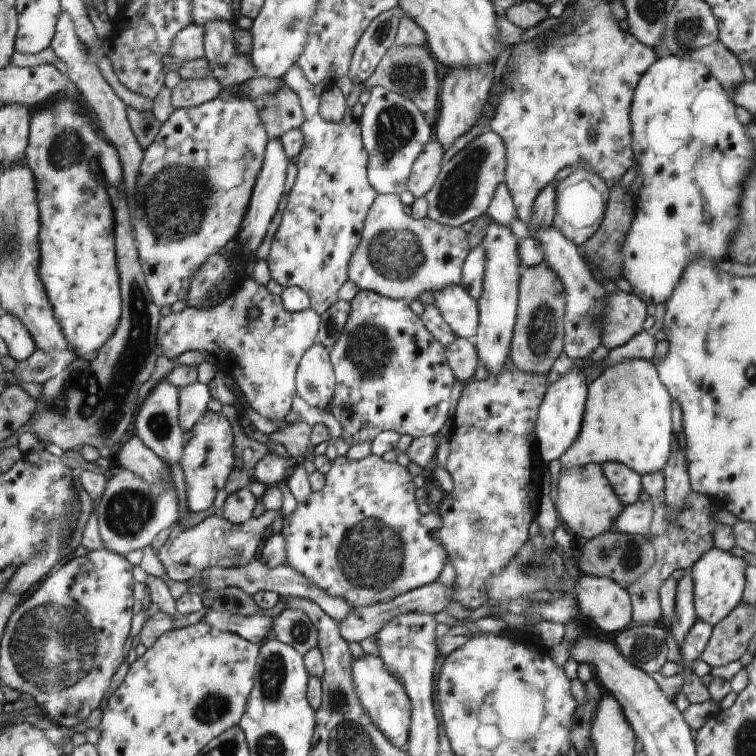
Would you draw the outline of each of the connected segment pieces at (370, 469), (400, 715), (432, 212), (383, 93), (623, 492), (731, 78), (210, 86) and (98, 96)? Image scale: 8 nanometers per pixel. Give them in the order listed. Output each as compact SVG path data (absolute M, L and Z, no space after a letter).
M370 455L362 460L349 460L346 456L338 457L331 462L332 468L326 474L326 484L320 492L312 491L308 496L308 502L298 502L296 510L290 516L284 516L284 528L282 528L282 536L286 540L286 562L292 568L296 568L296 572L302 572L308 580L312 580L319 585L324 592L328 592L331 596L343 597L348 600L348 604L353 607L368 607L376 604L384 604L396 599L400 595L406 595L410 591L435 583L442 577L444 566L450 561L450 554L446 553L444 546L436 540L436 532L442 526L442 520L439 515L422 515L418 512L418 504L416 503L415 492L419 486L414 482L414 476L409 472L406 466L400 466L398 462L386 462L381 457Z
M361 653L355 657L352 667L356 689L364 709L371 714L372 721L396 748L403 749L408 744L411 731L411 698L407 696L403 682L390 672L379 656Z
M488 128L470 140L460 152L454 154L439 174L435 187L425 196L428 202L427 218L450 227L461 227L485 214L494 198L496 188L505 183L506 146L494 130Z
M383 87L370 92L359 121L363 126L364 147L370 154L368 177L377 194L400 195L408 190L408 176L424 146L432 140L432 126L426 122L422 110L402 93Z
M613 461L600 464L600 468L625 506L639 502L640 494L643 492L643 480L638 473L624 464Z
M720 40L692 52L690 59L706 64L730 94L736 86L740 86L745 80L740 60Z
M213 77L180 80L172 89L172 106L175 109L196 108L214 100L224 89Z
M63 12L60 16L59 25L57 28L57 36L53 42L53 50L58 58L66 64L70 69L69 78L76 87L76 91L84 96L84 100L88 102L90 110L94 113L97 119L97 124L100 124L101 132L104 132L105 138L109 143L116 148L116 152L120 156L122 169L124 170L124 180L121 186L124 186L124 192L128 194L128 205L131 208L134 202L134 190L136 190L136 180L138 179L140 164L142 161L143 151L129 126L128 114L126 113L126 104L114 94L114 90L110 88L110 84L102 78L100 68L96 66L96 59L88 51L87 46L80 36L76 34L76 26L71 20L67 12Z

